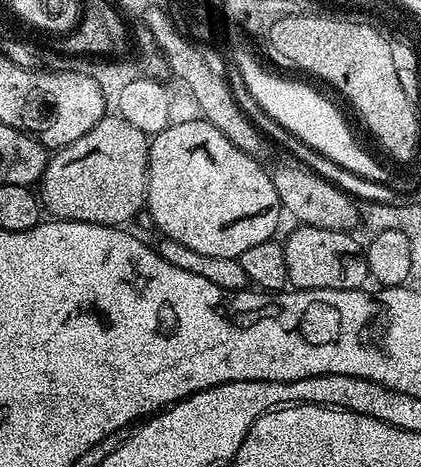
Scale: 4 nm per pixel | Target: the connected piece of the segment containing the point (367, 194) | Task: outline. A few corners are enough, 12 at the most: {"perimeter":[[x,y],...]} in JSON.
{"perimeter":[[226,67],[231,94],[265,139],[361,202],[395,206],[391,192],[305,145],[255,102]]}

